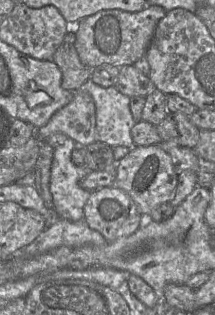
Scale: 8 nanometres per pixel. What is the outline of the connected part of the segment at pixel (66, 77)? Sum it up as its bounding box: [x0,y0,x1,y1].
[53,32,92,92]

